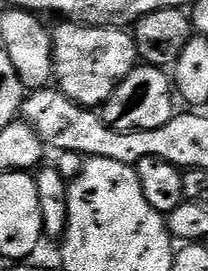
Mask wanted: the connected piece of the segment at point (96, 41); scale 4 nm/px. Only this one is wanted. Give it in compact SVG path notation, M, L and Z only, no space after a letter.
M75 21L61 23L64 24L52 31L55 86L79 107L99 108L107 103L116 86L138 66L136 40L119 27L90 27Z

